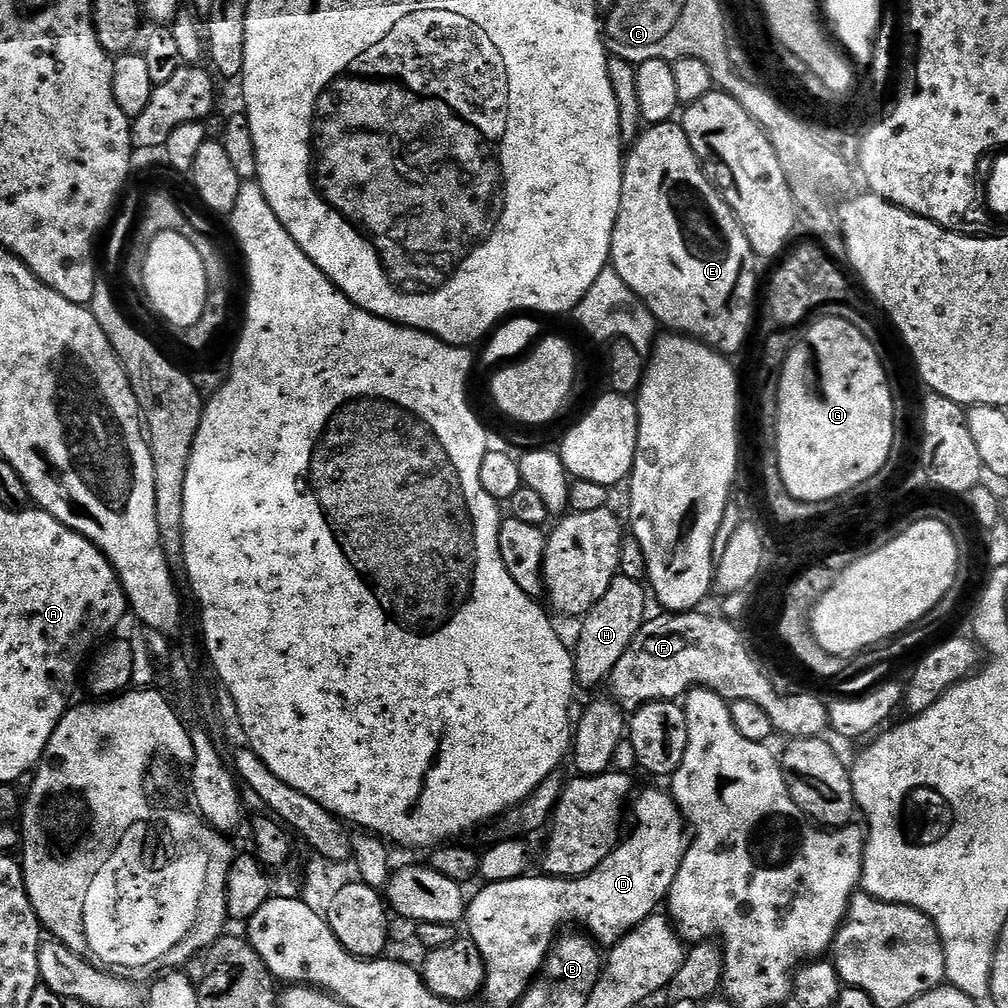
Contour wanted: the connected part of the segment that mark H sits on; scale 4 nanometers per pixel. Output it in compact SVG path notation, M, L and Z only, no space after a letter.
M618 574L614 582L610 582L610 590L606 590L588 615L579 621L580 637L574 643L574 659L576 682L581 689L596 688L611 677L614 666L618 666L622 654L630 650L630 642L634 642L649 615L648 600L650 604L649 589L641 581Z

